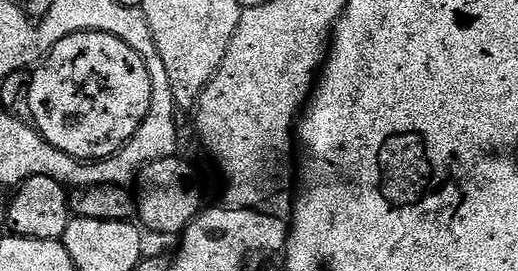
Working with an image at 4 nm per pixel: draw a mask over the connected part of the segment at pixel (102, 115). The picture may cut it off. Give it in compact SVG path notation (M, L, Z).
M80 31L77 34L71 34L58 43L52 49L45 59L33 70L33 77L28 87L28 109L32 117L31 122L33 126L39 130L44 130L44 133L62 149L76 153L76 155L102 155L112 151L116 145L120 145L124 141L124 137L128 137L134 127L141 125L145 120L146 114L150 109L150 97L153 96L152 78L149 75L149 70L146 69L146 63L143 61L141 55L130 45L126 45L120 38L114 37L105 31Z

